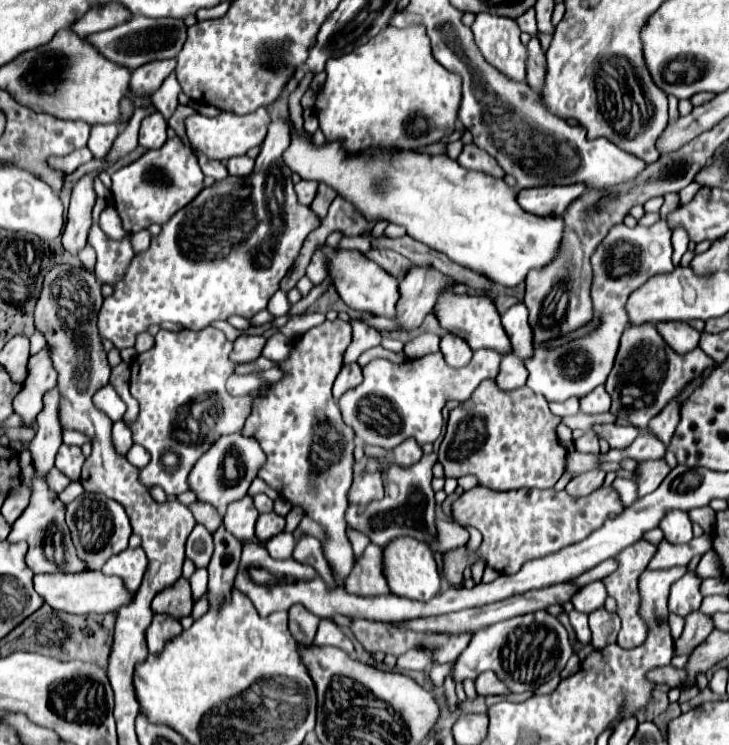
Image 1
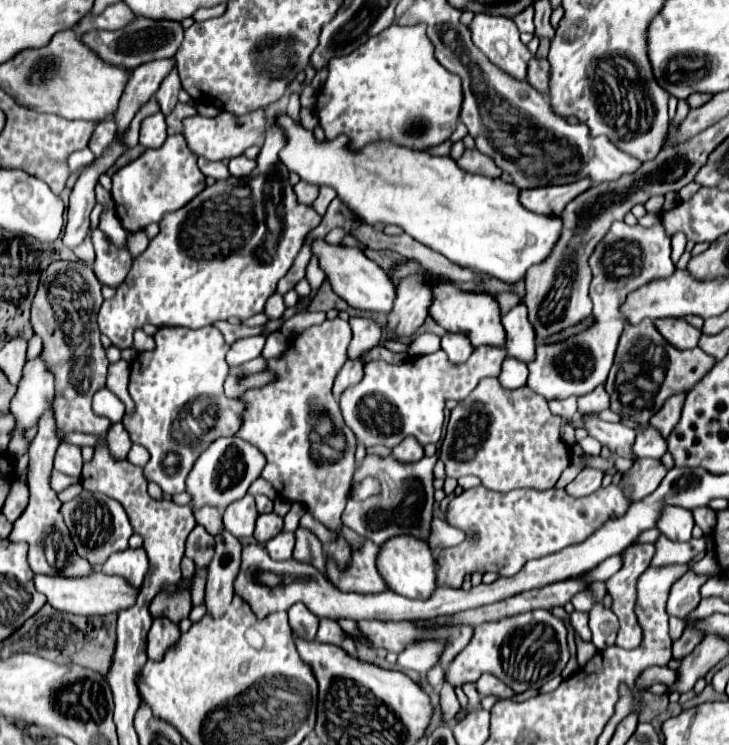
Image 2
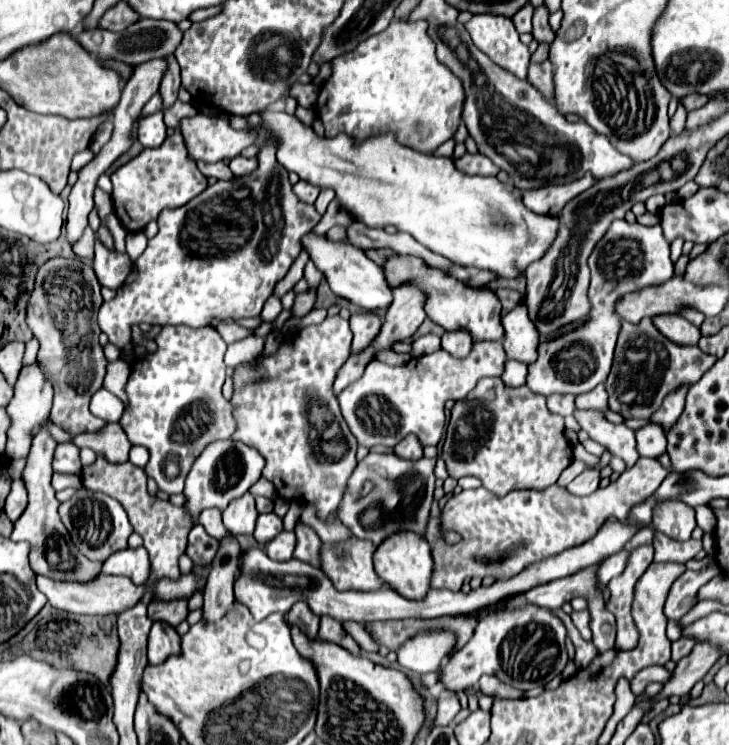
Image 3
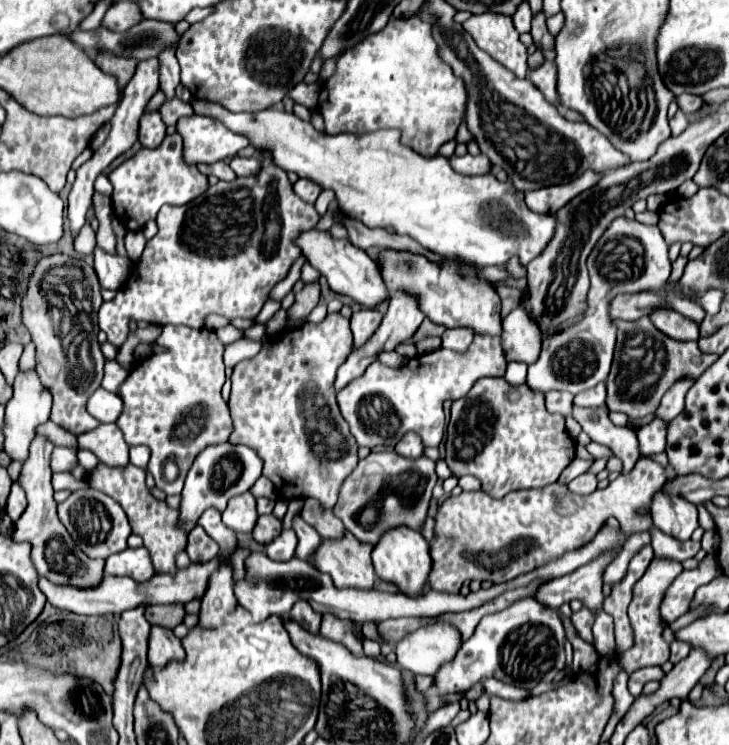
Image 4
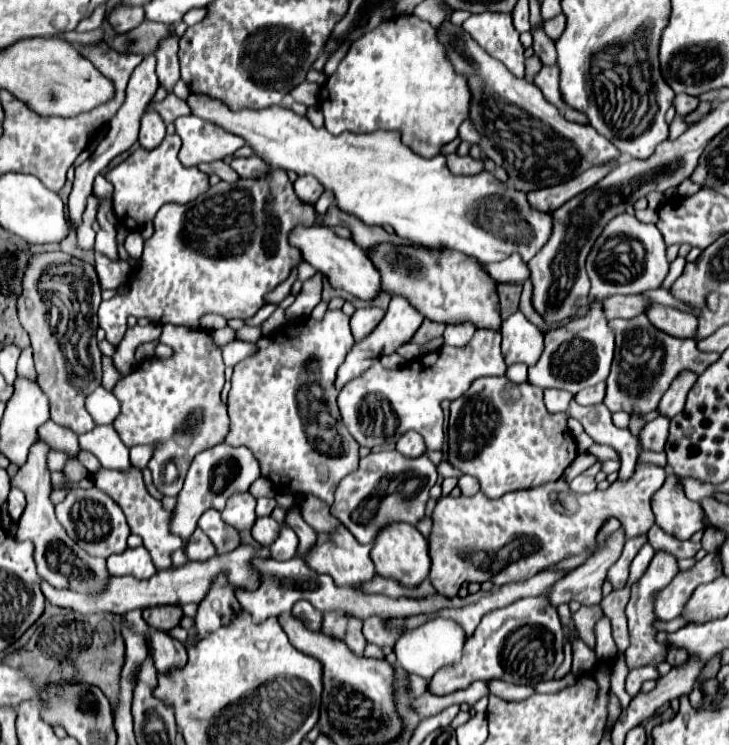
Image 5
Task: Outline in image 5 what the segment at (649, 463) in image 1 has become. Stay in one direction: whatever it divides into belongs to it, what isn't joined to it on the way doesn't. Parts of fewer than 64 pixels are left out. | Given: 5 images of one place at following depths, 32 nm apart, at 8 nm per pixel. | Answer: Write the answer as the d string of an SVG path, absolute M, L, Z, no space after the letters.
M638 464L634 470L632 480L624 482L614 482L610 484L608 490L594 490L588 494L578 494L572 492L568 482L562 478L556 482L548 482L536 488L528 490L516 490L508 492L502 498L486 498L482 492L474 496L446 496L436 502L436 508L432 512L432 532L430 532L430 582L436 588L438 594L446 598L454 598L464 582L486 582L490 580L494 586L504 586L510 582L520 582L536 576L538 572L562 562L568 556L582 554L586 550L596 548L596 534L602 528L602 524L616 516L622 526L628 532L628 538L642 536L650 530L654 524L654 512L650 508L650 500L654 492L664 484L666 472L660 466L654 464Z

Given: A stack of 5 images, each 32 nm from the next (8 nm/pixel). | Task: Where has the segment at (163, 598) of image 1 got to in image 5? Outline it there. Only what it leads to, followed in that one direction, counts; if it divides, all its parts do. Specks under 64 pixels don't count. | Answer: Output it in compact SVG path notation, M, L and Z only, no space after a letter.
M180 606L144 608L144 610L142 610L142 618L144 618L144 622L146 622L150 628L168 632L170 628L178 626L178 622L180 622L180 618L182 618L182 610L180 610Z

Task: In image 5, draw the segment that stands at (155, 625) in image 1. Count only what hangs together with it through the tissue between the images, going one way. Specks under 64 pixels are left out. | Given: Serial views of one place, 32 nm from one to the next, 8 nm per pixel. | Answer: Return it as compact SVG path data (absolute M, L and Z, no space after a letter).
M152 632L152 658L156 670L160 674L168 674L172 668L184 668L188 654L182 642L164 632Z

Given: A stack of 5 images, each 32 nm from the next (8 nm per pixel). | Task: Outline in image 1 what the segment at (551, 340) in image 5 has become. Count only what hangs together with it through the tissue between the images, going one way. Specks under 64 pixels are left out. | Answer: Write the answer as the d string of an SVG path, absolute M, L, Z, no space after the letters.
M677 193L665 195L660 209L660 222L656 222L650 228L644 226L628 228L624 224L620 226L616 224L610 228L610 232L598 244L596 252L590 258L594 270L590 296L594 302L594 316L600 318L600 324L590 334L578 340L570 340L564 346L558 348L538 346L534 356L524 360L530 372L526 386L532 392L542 394L548 402L562 402L568 400L570 396L582 398L596 386L606 382L614 364L614 356L618 352L620 336L628 324L628 316L624 310L628 296L636 288L640 288L648 278L672 272L672 246L670 246L670 230L666 226L666 216L679 206L679 201Z

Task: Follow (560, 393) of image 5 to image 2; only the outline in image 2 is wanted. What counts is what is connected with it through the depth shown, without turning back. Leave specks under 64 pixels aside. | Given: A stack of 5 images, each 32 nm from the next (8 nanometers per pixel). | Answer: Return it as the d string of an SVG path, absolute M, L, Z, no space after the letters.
M568 396L564 400L550 400L548 406L550 406L550 410L554 414L558 414L562 418L570 418L570 416L574 416L578 412L578 408L576 408L576 396Z

